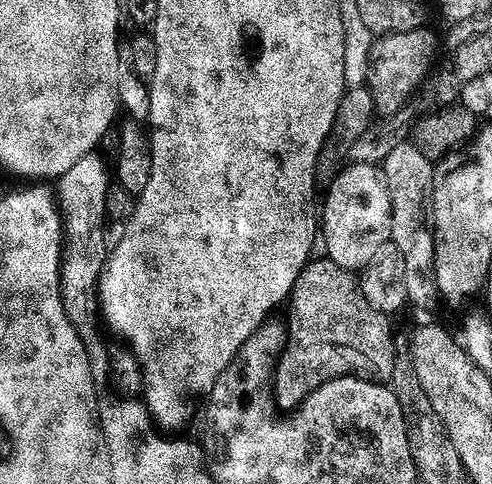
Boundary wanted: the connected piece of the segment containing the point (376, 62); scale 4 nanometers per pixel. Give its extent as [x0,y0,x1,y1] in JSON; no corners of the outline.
[365,26,437,116]

